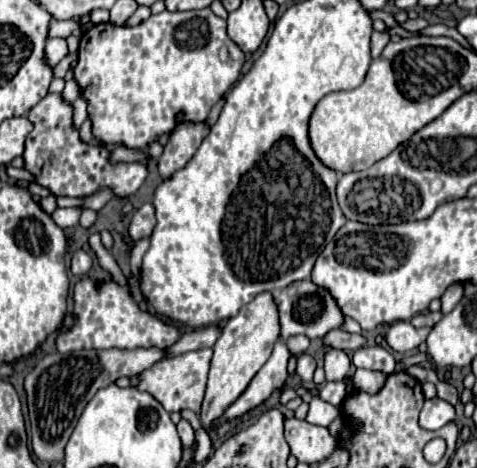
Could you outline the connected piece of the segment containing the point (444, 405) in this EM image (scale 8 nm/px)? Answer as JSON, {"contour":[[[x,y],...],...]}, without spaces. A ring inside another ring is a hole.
{"contour":[[[433,398],[433,400],[425,400],[425,406],[419,416],[419,426],[425,430],[439,430],[453,418],[455,418],[453,406],[441,398]]]}

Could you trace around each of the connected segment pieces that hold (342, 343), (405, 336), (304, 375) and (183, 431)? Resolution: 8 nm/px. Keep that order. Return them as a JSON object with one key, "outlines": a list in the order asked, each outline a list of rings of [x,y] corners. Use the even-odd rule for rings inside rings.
{"outlines":[[[[333,330],[325,336],[325,344],[341,350],[357,350],[367,344],[367,338],[363,334],[349,334],[343,330]]],[[[395,322],[389,326],[385,340],[397,352],[409,352],[417,348],[429,334],[429,328],[415,328],[411,322]]],[[[309,354],[297,356],[297,374],[299,374],[299,378],[305,380],[305,382],[311,382],[313,372],[315,372],[315,360],[313,360],[313,356],[309,356]]],[[[183,418],[183,420],[177,424],[177,430],[179,430],[179,436],[181,436],[183,446],[191,448],[191,446],[193,446],[193,440],[195,440],[195,432],[193,432],[193,428],[191,428],[189,420],[185,420],[185,418]]]]}

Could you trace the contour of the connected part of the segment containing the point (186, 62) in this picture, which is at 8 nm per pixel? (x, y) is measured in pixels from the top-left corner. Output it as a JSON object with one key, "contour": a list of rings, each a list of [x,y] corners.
{"contour":[[[211,8],[191,12],[163,10],[133,28],[107,22],[87,30],[79,44],[75,78],[81,86],[81,96],[89,104],[93,136],[107,146],[123,144],[145,150],[149,142],[175,128],[177,112],[183,112],[187,120],[205,120],[213,104],[225,96],[241,76],[243,60],[243,50],[227,36],[227,22],[215,16]]]}

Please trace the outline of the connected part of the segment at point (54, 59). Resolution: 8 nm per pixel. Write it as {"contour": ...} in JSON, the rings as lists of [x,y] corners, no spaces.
{"contour":[[[51,38],[49,40],[49,44],[47,44],[47,48],[45,48],[45,54],[47,54],[47,60],[49,60],[49,64],[57,64],[61,58],[65,58],[67,56],[67,40],[65,38]]]}

